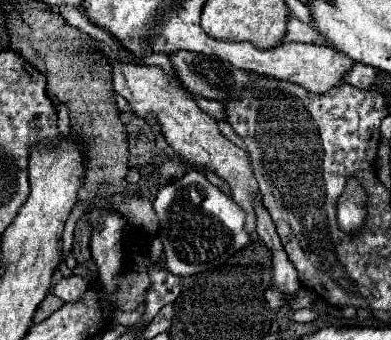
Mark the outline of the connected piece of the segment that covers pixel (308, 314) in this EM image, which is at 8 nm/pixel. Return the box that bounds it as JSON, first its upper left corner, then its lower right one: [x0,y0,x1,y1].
[291,308,319,323]

